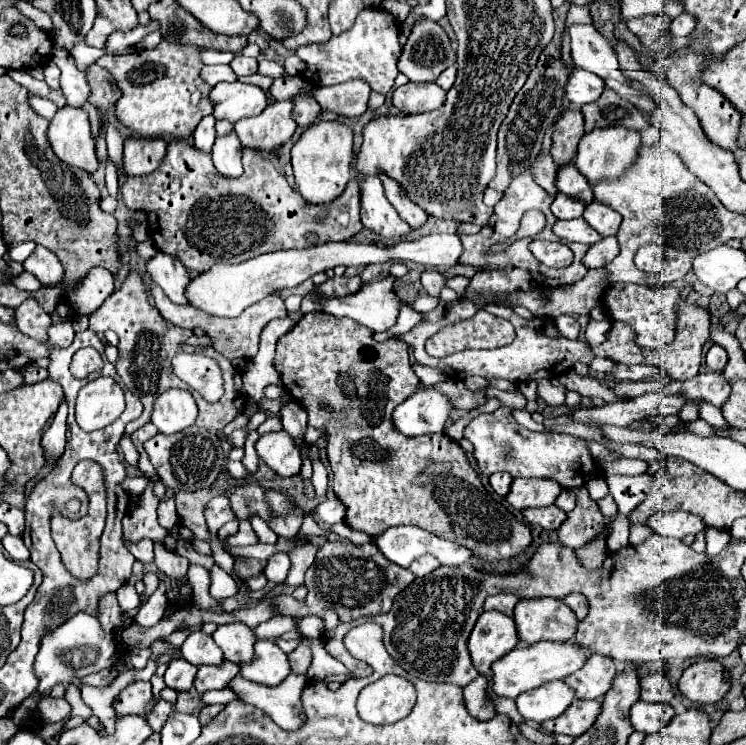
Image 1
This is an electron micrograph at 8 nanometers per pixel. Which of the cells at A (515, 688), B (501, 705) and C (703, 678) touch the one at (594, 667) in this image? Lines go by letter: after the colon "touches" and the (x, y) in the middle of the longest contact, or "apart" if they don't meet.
A: touches (577, 669)
B: apart
C: apart

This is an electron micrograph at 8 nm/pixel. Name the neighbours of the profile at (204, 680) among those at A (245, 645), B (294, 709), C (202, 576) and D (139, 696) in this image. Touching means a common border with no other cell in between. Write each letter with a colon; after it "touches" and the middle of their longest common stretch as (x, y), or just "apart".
A: touches (232, 662)
B: touches (232, 678)
C: apart
D: apart

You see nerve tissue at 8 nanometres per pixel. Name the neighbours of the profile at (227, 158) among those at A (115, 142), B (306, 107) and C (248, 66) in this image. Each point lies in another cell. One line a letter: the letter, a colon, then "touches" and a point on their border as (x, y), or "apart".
A: apart
B: apart
C: apart

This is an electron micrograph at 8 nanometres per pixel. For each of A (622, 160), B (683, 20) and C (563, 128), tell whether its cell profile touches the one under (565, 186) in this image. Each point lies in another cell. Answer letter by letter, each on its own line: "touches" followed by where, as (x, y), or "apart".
A: touches (582, 173)
B: apart
C: touches (565, 163)

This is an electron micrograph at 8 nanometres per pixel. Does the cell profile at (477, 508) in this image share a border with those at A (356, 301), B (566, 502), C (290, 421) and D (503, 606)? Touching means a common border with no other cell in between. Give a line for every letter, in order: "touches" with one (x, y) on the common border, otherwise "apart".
A: touches (347, 317)
B: apart
C: touches (304, 409)
D: apart

